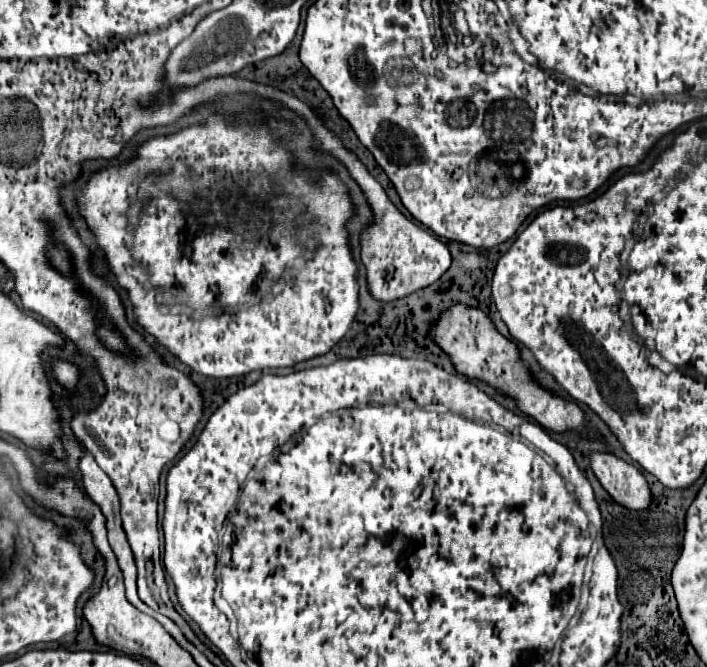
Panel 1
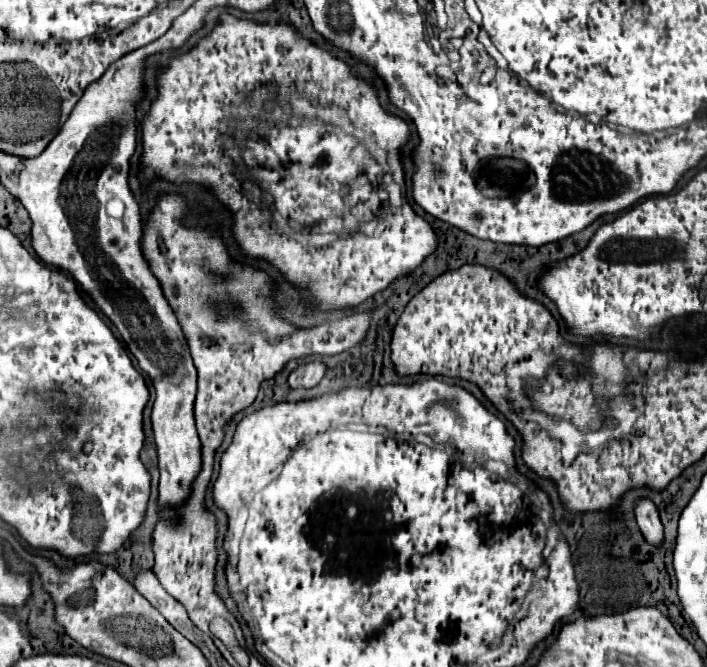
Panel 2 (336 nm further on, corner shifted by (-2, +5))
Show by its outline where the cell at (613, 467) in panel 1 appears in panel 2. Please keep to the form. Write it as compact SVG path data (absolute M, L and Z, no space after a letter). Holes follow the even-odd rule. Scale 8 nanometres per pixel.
M640 498L634 502L634 516L636 516L638 528L644 534L644 538L650 544L660 544L662 542L662 522L658 516L658 506L648 498Z

